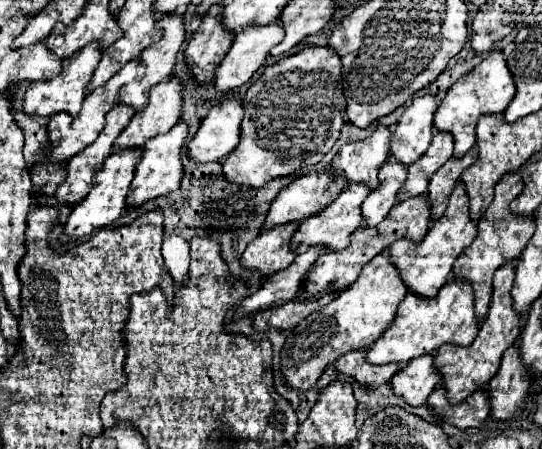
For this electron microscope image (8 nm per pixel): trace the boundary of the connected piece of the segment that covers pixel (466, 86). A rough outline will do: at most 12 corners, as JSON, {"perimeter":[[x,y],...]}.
{"perimeter":[[500,51],[460,77],[434,127],[454,157],[476,143],[480,115],[500,115],[516,93]]}

